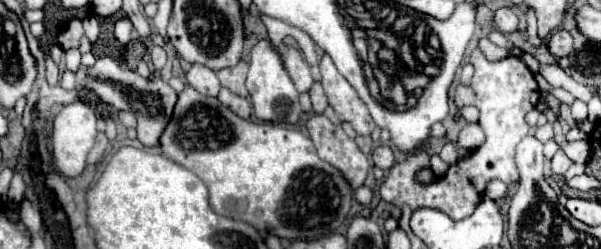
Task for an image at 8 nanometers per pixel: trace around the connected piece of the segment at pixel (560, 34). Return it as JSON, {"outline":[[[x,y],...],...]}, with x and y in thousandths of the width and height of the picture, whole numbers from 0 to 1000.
{"outline":[[[927,120],[917,137],[917,153],[910,161],[910,201],[920,225],[943,225],[953,201],[953,153],[943,120]]]}

